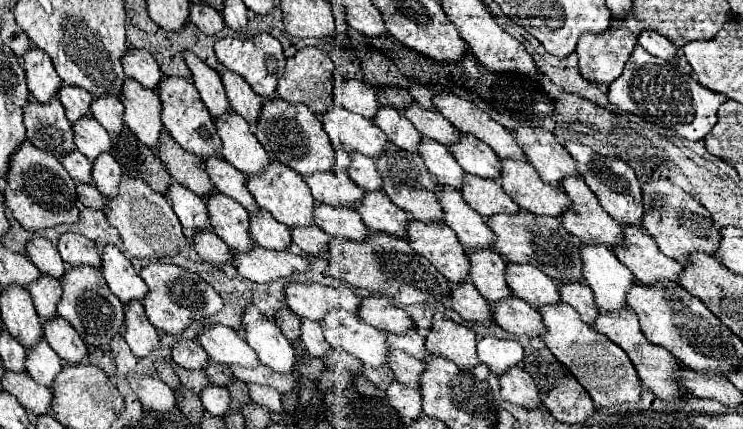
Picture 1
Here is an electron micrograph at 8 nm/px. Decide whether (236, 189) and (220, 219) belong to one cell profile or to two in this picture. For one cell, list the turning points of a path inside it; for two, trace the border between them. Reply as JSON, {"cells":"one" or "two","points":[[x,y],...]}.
{"cells":"two","points":[[216,190],[220,194],[225,194],[227,197],[230,197],[231,199],[237,201],[237,203],[240,203],[250,213],[250,216]]}

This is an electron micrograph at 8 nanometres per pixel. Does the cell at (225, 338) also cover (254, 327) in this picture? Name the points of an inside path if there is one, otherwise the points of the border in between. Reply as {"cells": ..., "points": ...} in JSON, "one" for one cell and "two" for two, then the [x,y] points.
{"cells":"two","points":[[243,334],[245,341],[249,343],[249,345],[255,350],[255,353],[257,353],[257,355],[259,356],[260,364]]}

